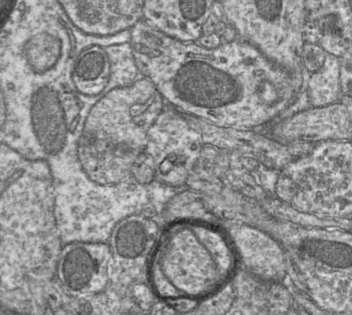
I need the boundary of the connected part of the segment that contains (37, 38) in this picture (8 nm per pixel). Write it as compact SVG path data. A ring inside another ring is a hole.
M47 33L33 36L26 44L28 61L37 72L50 69L61 53L61 42Z

